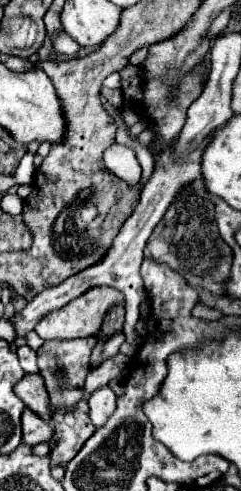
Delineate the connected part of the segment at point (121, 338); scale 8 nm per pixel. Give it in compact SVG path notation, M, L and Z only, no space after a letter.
M116 331L108 341L106 341L106 347L104 347L104 355L102 355L102 361L104 359L110 359L118 353L118 347L126 341L126 335L122 331Z

